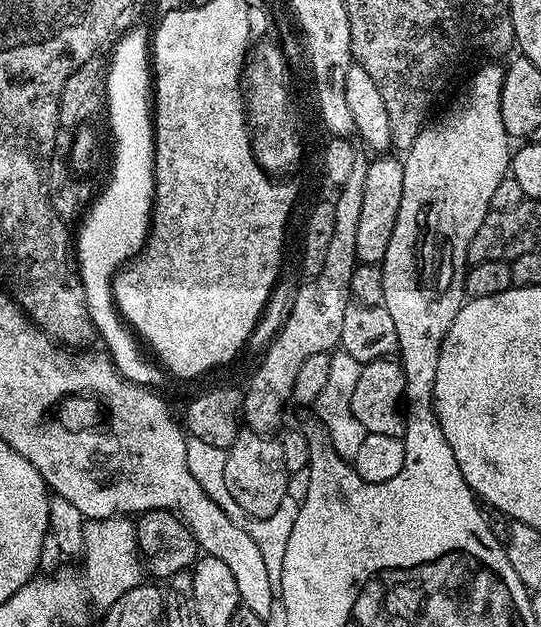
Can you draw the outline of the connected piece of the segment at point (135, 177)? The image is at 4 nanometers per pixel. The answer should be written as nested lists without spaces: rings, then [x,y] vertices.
[[[130,26],[111,48],[112,63],[110,59],[106,67],[103,94],[106,107],[108,103],[108,127],[116,142],[116,156],[112,159],[112,176],[104,192],[95,196],[83,216],[84,224],[80,227],[80,239],[78,235],[74,251],[78,256],[87,312],[116,371],[129,383],[145,389],[158,389],[156,387],[163,383],[165,372],[161,366],[143,359],[137,338],[115,310],[112,297],[112,281],[118,268],[127,264],[148,238],[154,198],[156,144],[154,111],[150,106],[150,31],[140,26]]]

